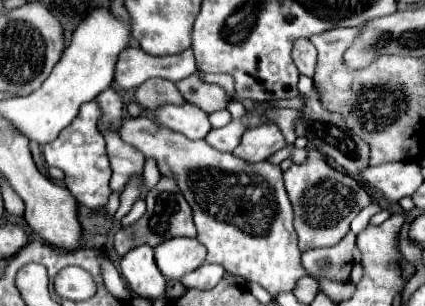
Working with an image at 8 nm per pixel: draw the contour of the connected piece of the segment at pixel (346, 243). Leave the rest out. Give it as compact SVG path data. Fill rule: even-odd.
M349 231L345 239L329 249L309 249L301 253L301 263L305 271L315 279L329 279L347 283L353 267L355 233Z

